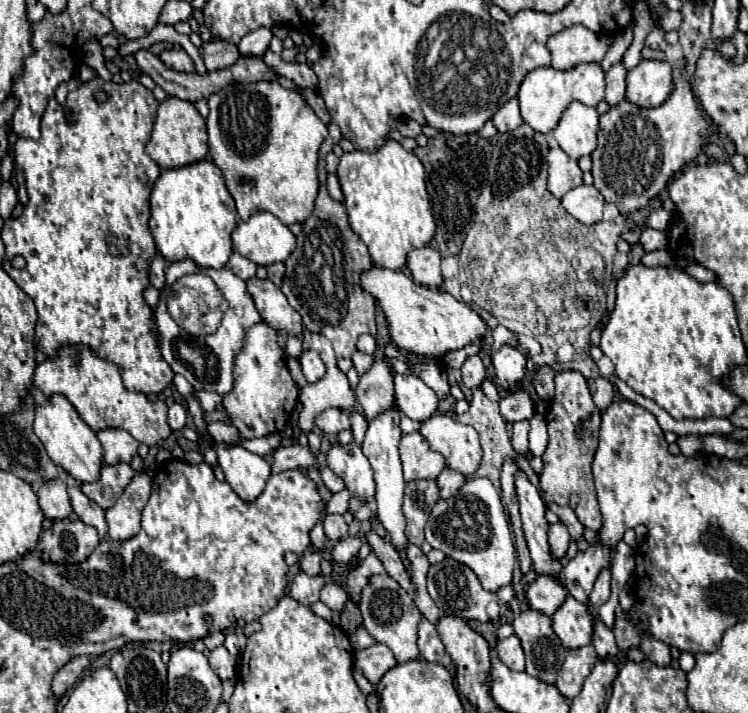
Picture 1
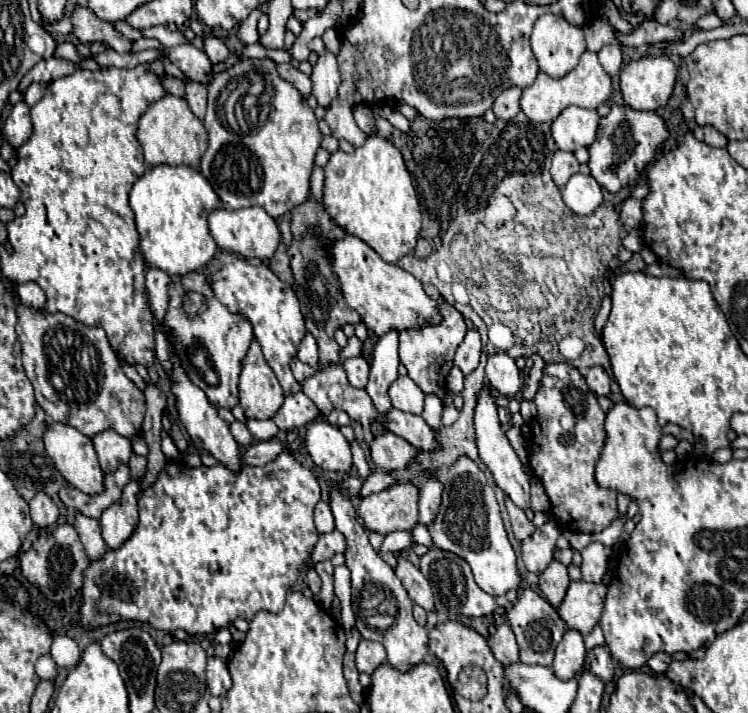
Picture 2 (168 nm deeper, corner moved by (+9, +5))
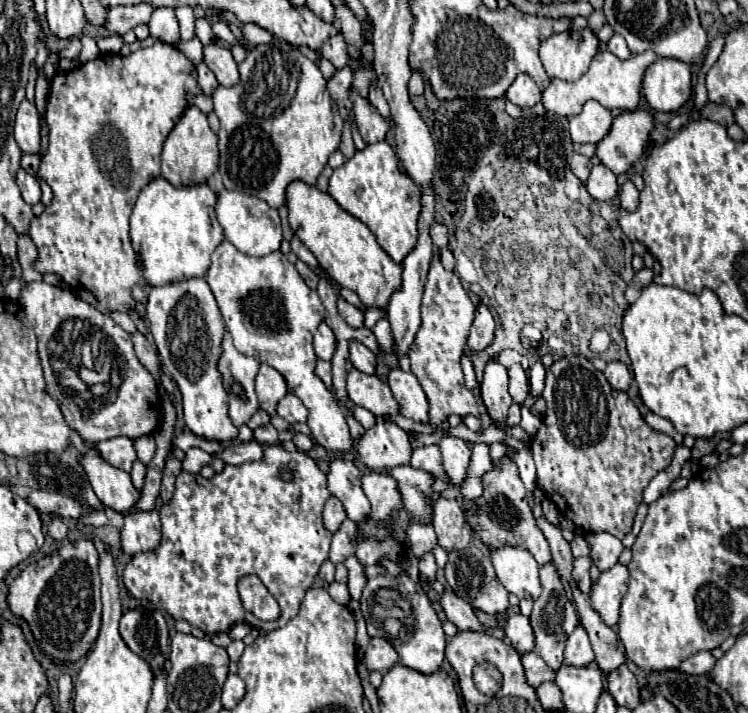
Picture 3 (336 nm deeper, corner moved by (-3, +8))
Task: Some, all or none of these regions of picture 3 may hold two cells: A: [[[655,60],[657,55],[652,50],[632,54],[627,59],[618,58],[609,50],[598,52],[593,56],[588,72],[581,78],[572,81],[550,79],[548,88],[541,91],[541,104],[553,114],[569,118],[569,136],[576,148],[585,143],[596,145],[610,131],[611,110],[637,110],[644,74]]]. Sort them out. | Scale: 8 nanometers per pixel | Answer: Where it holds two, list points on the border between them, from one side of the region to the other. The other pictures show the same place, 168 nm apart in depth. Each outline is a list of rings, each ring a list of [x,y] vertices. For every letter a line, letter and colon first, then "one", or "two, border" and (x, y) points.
A: two, border (610, 110), (595, 99), (588, 99), (583, 104), (581, 112), (569, 118)

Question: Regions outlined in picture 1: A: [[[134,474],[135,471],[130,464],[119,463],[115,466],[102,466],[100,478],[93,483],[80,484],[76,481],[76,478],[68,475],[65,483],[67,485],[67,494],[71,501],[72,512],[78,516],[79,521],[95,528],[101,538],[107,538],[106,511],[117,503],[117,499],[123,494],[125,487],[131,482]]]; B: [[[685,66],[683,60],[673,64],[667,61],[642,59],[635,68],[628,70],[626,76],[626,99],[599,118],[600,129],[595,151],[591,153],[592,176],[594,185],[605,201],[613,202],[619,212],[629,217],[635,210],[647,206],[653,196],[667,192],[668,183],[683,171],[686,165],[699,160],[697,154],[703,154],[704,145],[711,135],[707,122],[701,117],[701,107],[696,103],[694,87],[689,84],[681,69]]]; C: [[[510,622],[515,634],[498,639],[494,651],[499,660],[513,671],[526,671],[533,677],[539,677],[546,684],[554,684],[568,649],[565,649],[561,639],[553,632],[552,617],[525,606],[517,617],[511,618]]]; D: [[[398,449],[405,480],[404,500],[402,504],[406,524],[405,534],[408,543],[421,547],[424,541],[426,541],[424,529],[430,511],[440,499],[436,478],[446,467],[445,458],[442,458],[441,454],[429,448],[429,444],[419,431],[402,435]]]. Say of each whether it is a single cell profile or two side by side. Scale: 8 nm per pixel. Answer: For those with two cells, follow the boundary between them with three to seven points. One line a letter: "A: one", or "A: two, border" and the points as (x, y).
A: two, border (80, 484), (80, 489), (105, 511)
B: two, border (673, 70), (673, 88), (657, 107), (640, 107), (626, 99)
C: two, border (514, 635), (521, 644), (526, 670)
D: two, border (435, 479), (412, 479), (405, 483)

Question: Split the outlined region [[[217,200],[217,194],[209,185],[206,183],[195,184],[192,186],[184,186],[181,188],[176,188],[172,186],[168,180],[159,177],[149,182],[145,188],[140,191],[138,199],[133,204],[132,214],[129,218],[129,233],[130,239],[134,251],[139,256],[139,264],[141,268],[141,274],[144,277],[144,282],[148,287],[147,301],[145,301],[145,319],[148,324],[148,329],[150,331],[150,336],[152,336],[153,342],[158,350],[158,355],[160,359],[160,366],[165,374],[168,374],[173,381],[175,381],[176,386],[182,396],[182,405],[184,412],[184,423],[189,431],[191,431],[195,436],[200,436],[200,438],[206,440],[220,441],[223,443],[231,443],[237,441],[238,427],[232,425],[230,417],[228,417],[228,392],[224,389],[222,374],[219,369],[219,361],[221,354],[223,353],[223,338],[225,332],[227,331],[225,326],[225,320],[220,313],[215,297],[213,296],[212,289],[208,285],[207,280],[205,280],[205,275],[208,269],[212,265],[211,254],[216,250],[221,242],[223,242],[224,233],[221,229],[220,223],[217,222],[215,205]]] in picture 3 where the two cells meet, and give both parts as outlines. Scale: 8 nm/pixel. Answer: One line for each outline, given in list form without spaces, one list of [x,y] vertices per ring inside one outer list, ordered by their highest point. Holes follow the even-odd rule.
[[[160,176],[140,191],[129,218],[129,233],[148,288],[205,277],[212,252],[225,239],[217,222],[216,200],[216,192],[206,183],[176,188]]]
[[[189,278],[167,286],[149,287],[147,291],[144,318],[157,347],[162,371],[175,381],[182,396],[186,427],[206,440],[226,444],[237,441],[239,428],[228,417],[228,392],[219,369],[227,329],[207,280]]]

